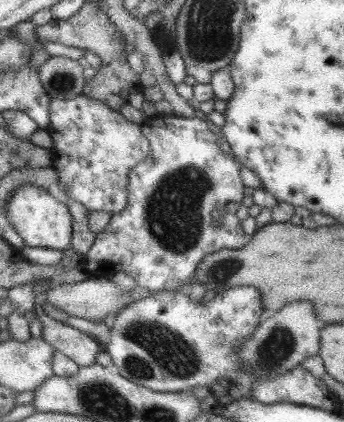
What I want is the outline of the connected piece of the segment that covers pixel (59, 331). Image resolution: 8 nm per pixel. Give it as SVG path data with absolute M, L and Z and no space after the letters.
M39 301L33 311L34 317L42 324L41 339L43 341L46 341L55 351L63 353L79 366L86 367L86 365L94 363L96 353L101 352L97 340L83 331L45 315Z

